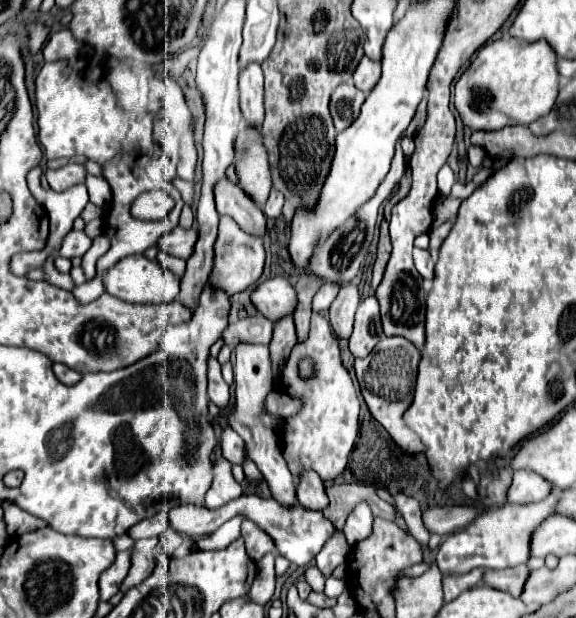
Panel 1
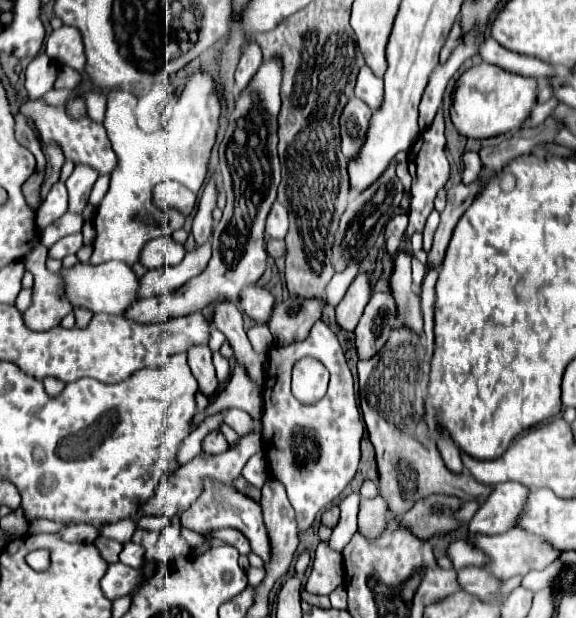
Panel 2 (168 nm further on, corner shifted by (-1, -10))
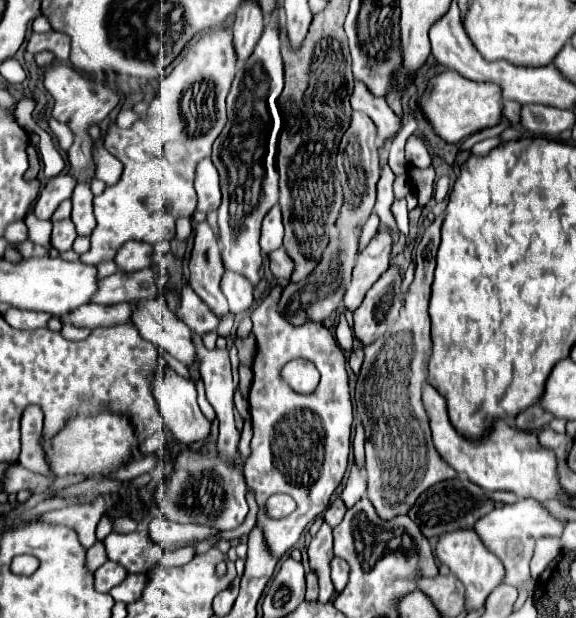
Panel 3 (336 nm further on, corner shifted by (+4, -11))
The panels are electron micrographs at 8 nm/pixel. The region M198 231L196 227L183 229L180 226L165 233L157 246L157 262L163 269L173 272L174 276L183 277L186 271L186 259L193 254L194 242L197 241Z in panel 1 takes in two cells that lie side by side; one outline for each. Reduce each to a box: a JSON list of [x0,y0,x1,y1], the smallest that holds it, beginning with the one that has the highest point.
[[157,226,198,259],[157,251,186,277]]

